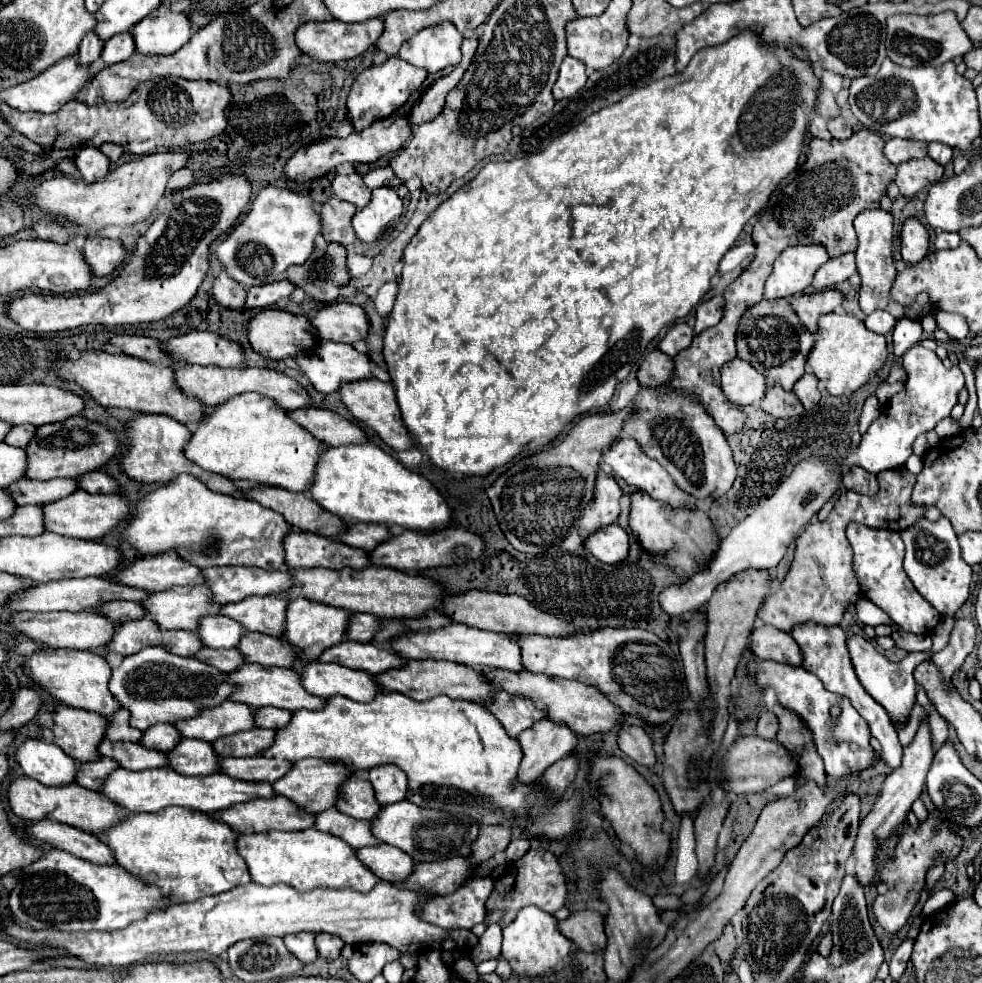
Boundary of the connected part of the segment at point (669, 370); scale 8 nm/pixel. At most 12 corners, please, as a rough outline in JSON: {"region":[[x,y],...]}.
{"region":[[653,349],[641,363],[637,379],[659,387],[675,373],[673,359]]}

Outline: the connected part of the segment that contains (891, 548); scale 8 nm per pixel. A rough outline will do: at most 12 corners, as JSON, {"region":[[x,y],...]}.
{"region":[[851,521],[861,595],[903,631],[941,619],[903,569],[899,533]]}

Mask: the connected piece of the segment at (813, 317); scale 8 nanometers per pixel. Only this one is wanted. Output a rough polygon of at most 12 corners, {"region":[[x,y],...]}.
{"region":[[837,289],[791,297],[801,323],[815,333],[817,317],[843,301]]}

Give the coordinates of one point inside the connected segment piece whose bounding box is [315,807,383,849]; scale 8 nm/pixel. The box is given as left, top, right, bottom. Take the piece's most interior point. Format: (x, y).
(358, 833)

